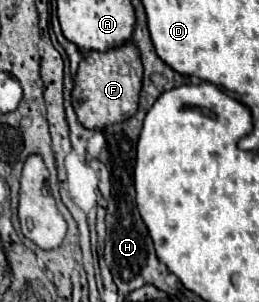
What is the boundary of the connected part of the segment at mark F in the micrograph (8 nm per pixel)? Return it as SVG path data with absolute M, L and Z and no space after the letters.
M131 41L127 45L103 53L85 51L71 91L73 109L79 117L79 123L87 129L103 129L107 125L121 123L133 117L137 113L141 83L143 83L143 65L137 47Z

